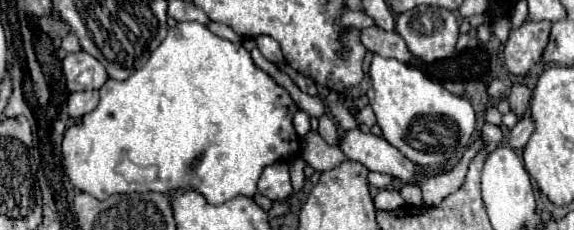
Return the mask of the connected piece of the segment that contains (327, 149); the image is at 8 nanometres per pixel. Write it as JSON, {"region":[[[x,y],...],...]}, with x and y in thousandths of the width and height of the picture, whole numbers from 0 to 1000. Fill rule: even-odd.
{"region":[[[538,570],[528,596],[528,630],[524,630],[524,683],[549,735],[549,743],[573,743],[584,717],[591,726],[591,709],[601,709],[605,683],[598,674],[598,657],[591,657],[591,639],[577,639],[570,630],[556,578]]]}

